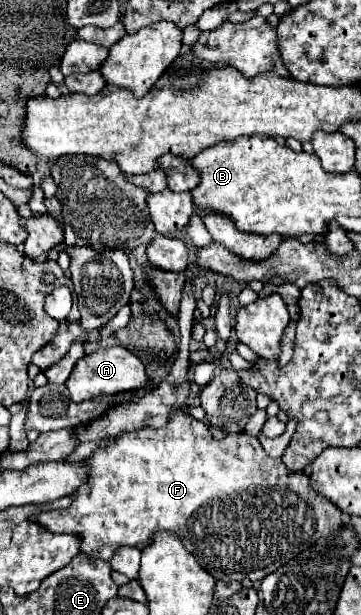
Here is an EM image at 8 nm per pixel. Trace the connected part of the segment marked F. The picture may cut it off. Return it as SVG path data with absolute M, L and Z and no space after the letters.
M182 409L180 411L172 411L170 421L168 421L168 425L164 429L150 429L150 427L146 427L146 429L132 431L132 433L120 433L114 447L98 449L92 457L86 459L86 465L90 467L90 479L88 479L86 485L82 485L74 493L72 505L68 509L42 513L38 517L38 523L44 525L52 533L76 533L76 535L80 535L82 537L82 545L80 545L82 553L86 553L88 557L104 559L104 561L110 561L114 551L118 547L122 547L122 545L144 549L146 545L150 545L150 541L154 539L156 533L160 533L160 531L174 531L180 537L180 541L184 543L184 547L198 559L198 563L208 573L212 573L214 579L218 579L218 581L242 581L242 579L248 577L250 581L262 581L266 575L274 573L274 569L278 569L286 561L290 561L290 557L296 557L298 553L302 553L302 549L310 549L310 545L314 545L314 541L318 541L322 537L332 537L344 525L342 511L332 501L328 501L326 497L322 497L320 493L316 493L310 487L310 479L308 479L308 475L304 471L302 473L294 473L294 471L286 469L282 459L268 457L266 451L262 449L262 445L258 443L258 439L250 437L246 433L232 433L232 435L226 435L224 439L214 439L202 421L196 421L194 417L190 417Z

